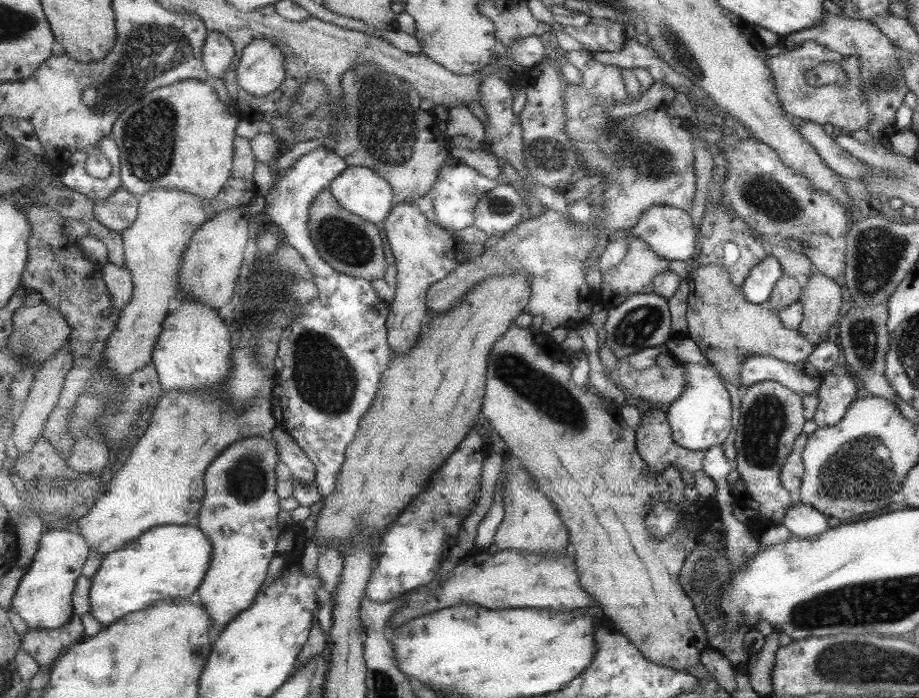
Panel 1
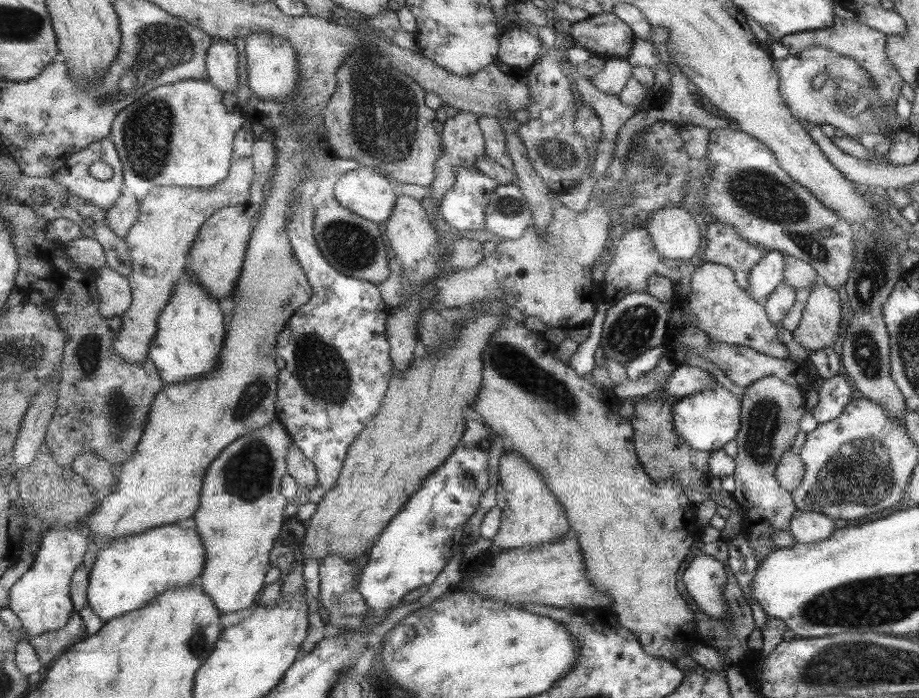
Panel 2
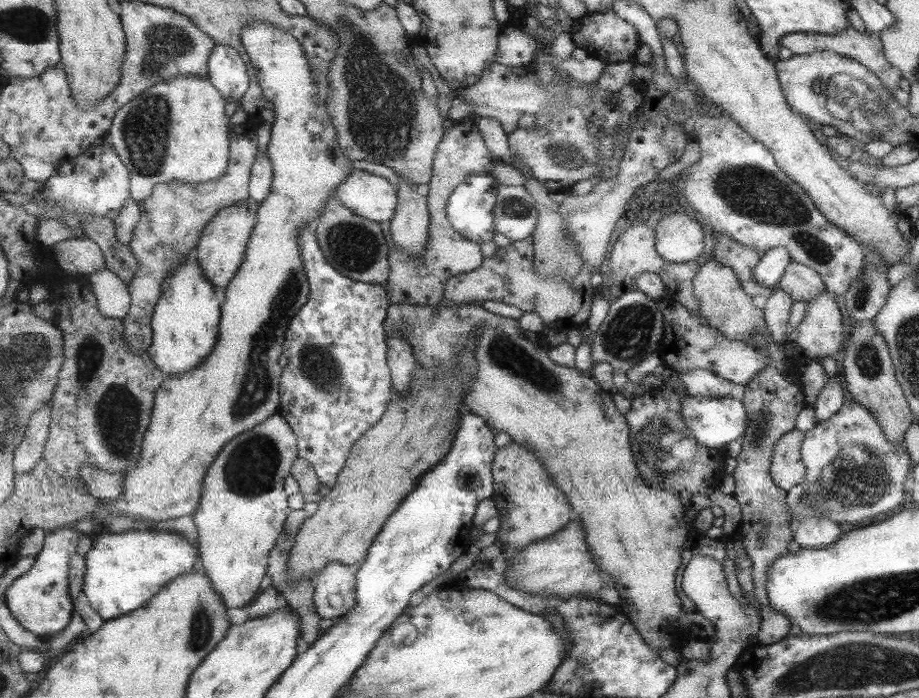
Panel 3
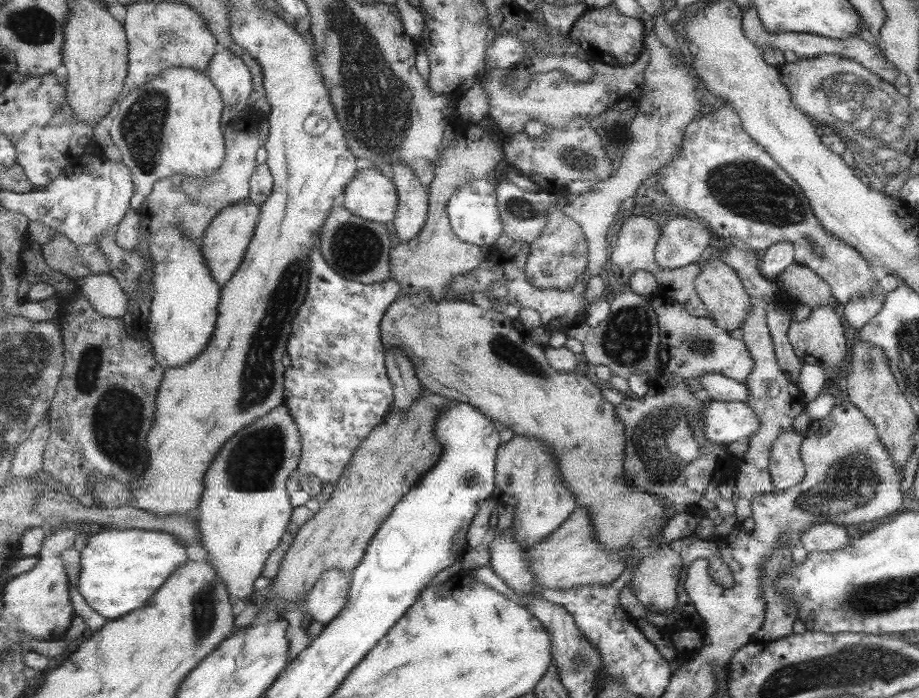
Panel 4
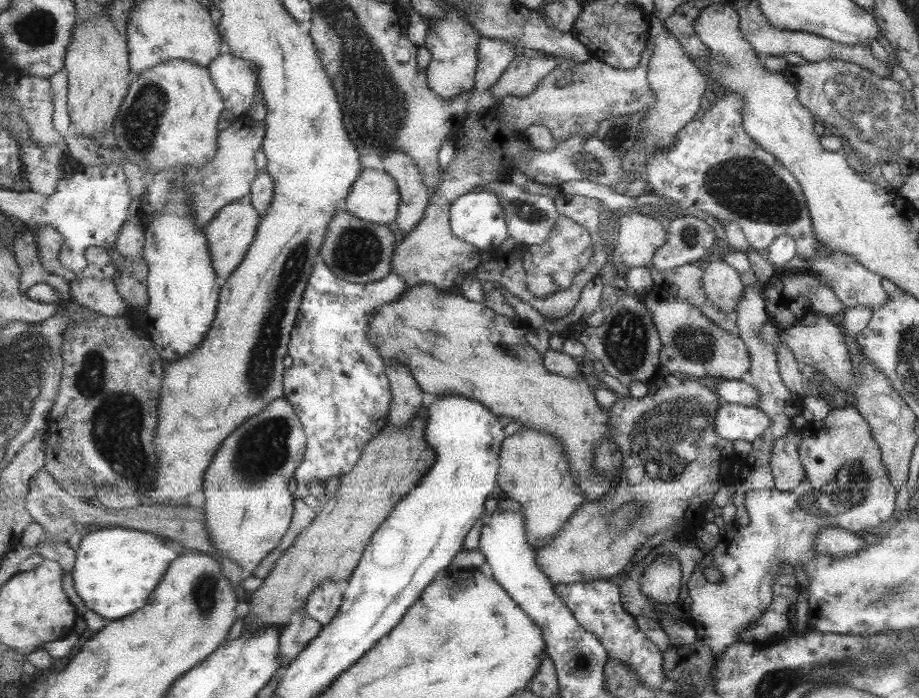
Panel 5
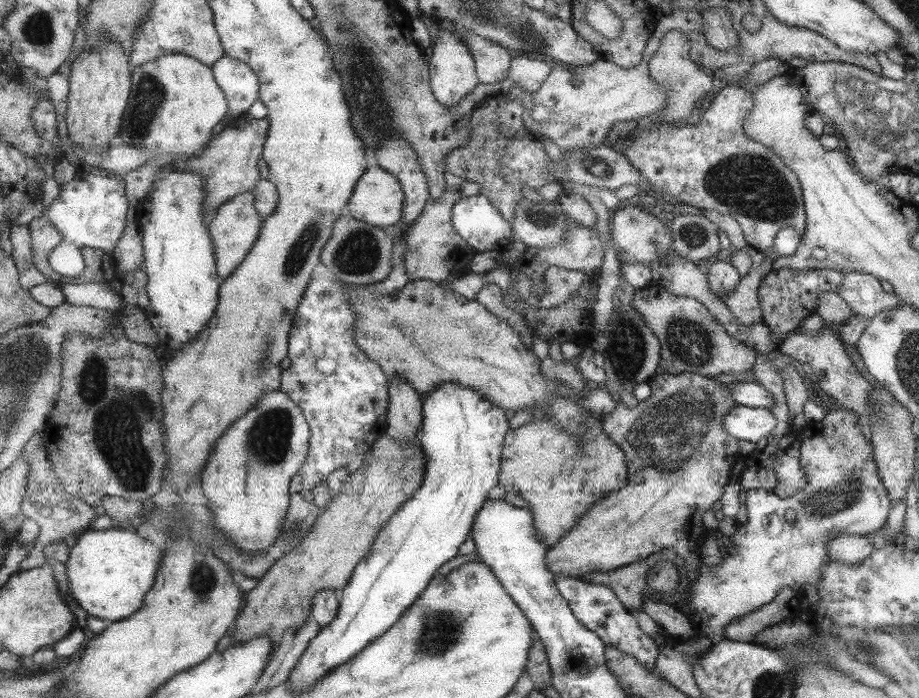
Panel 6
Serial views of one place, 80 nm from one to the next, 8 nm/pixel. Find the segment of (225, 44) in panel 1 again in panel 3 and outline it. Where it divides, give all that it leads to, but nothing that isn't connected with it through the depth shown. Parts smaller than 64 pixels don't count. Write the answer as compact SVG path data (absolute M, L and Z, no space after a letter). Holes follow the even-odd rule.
M228 45L216 46L214 54L211 55L209 61L209 75L210 81L221 91L227 103L235 102L238 104L238 107L241 106L241 99L250 89L252 79L249 77L249 72L247 72L245 61L242 60L242 57L235 48Z

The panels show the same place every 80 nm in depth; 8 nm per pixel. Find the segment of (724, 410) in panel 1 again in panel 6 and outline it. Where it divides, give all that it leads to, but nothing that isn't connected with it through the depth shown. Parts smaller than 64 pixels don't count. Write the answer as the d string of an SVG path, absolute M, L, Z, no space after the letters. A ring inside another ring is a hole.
M736 404L724 418L724 429L737 440L755 443L774 430L776 421L769 409Z

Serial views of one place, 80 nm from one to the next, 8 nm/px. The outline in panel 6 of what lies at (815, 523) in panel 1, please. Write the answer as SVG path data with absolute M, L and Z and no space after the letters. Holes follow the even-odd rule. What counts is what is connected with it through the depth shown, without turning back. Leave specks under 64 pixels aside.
M839 535L831 538L826 549L829 561L843 565L859 565L874 550L869 537L858 535Z

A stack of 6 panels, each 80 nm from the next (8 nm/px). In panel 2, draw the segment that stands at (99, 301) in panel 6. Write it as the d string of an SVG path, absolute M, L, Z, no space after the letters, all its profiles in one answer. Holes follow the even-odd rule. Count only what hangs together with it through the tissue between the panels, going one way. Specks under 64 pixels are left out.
M107 266L97 271L96 282L102 297L100 310L103 316L107 319L125 316L134 301L128 277Z

